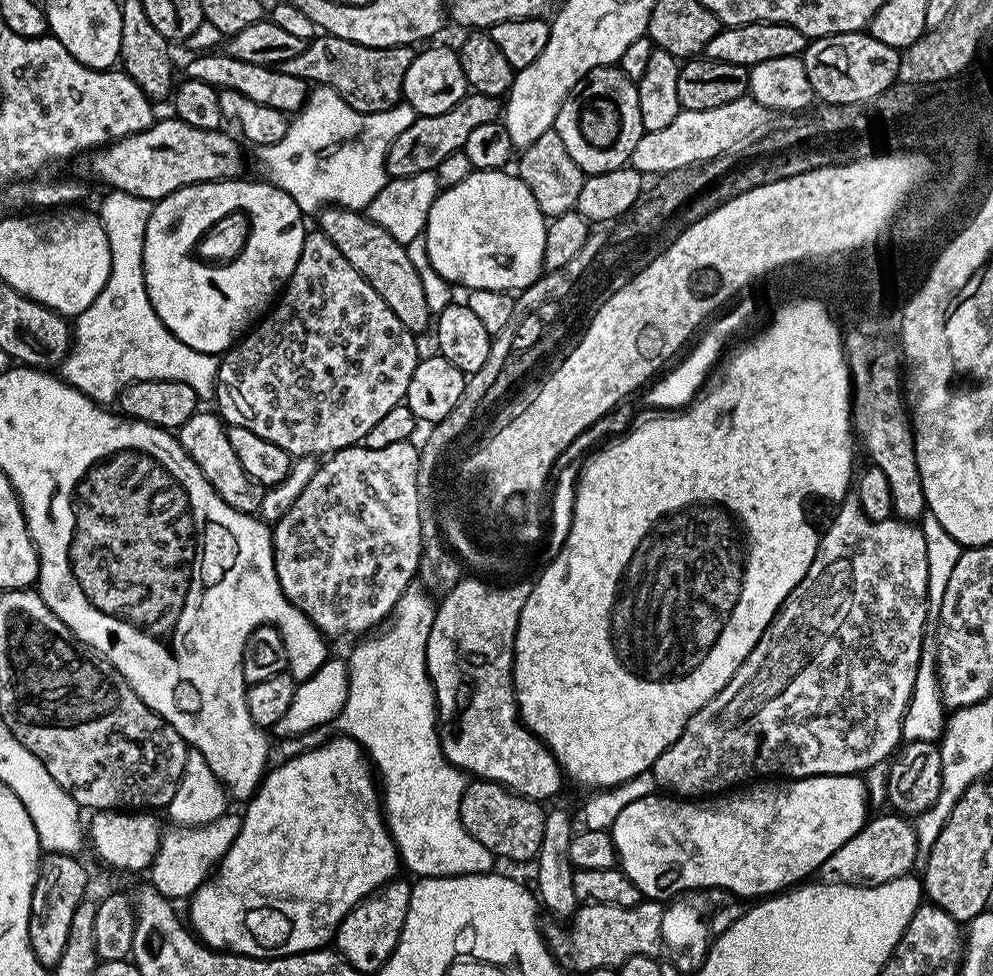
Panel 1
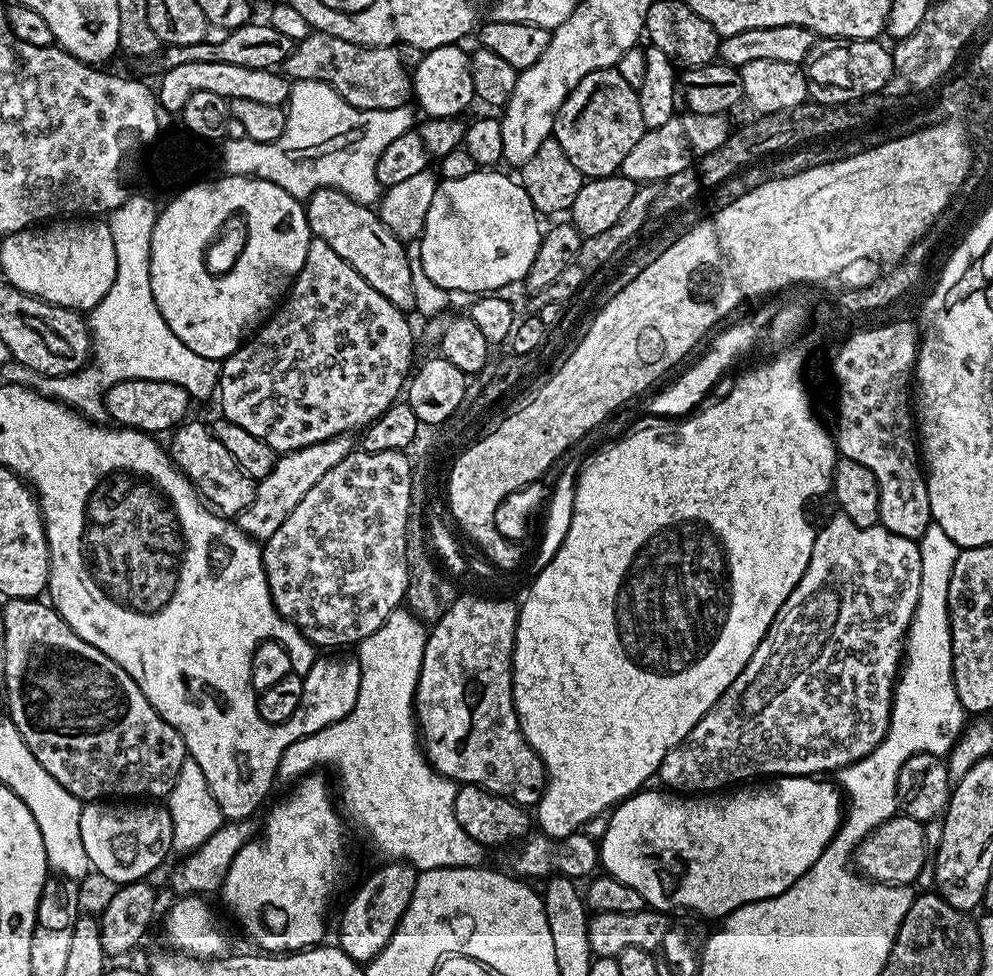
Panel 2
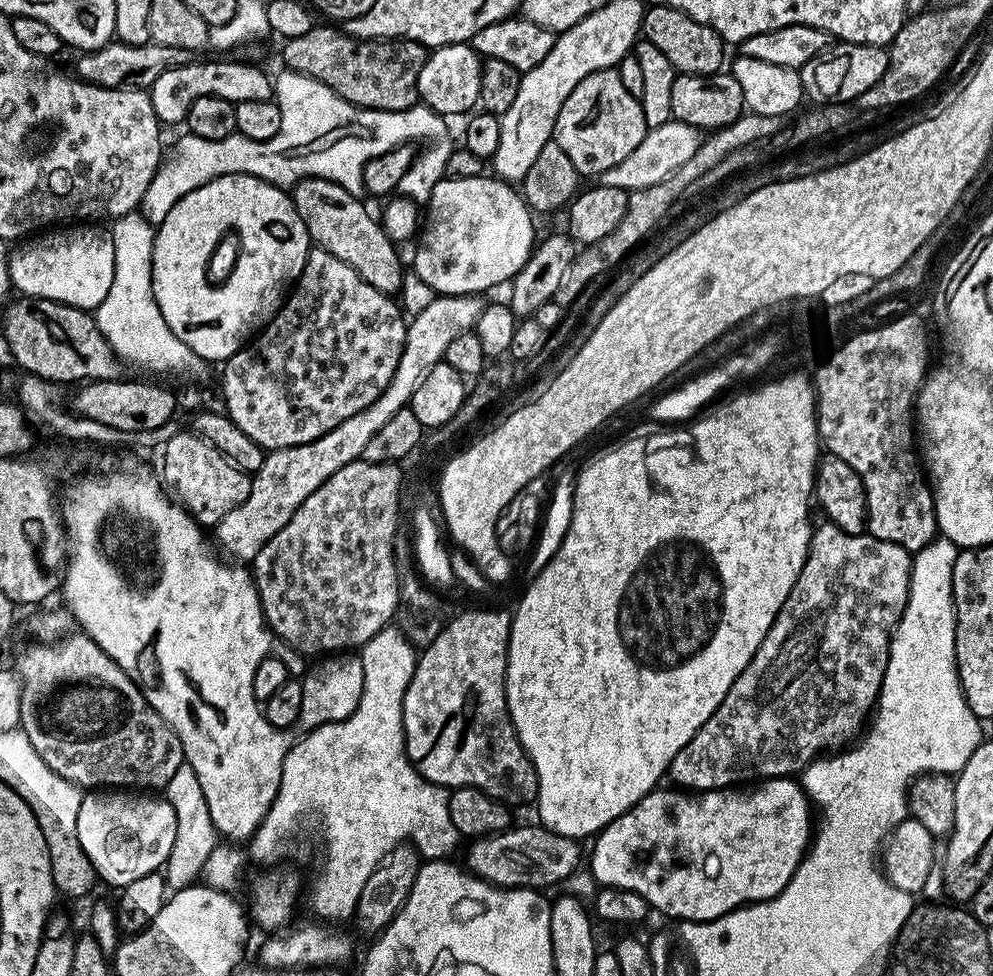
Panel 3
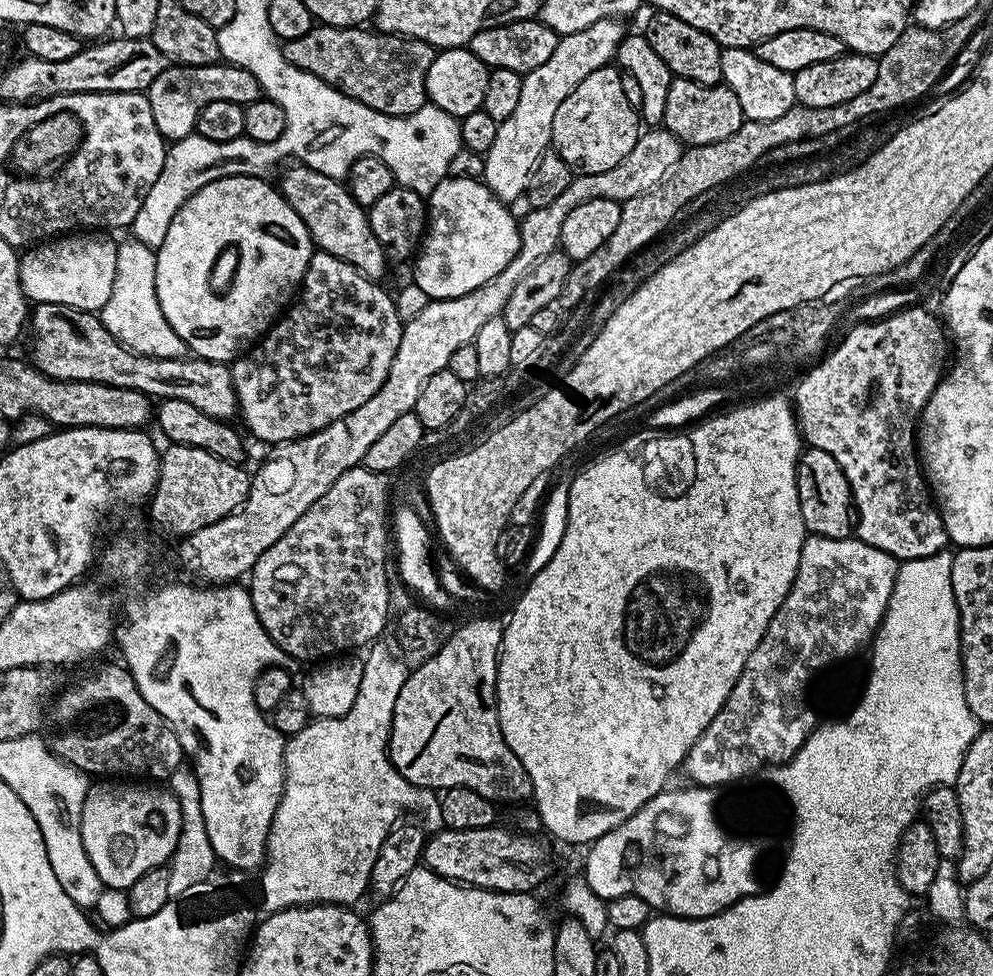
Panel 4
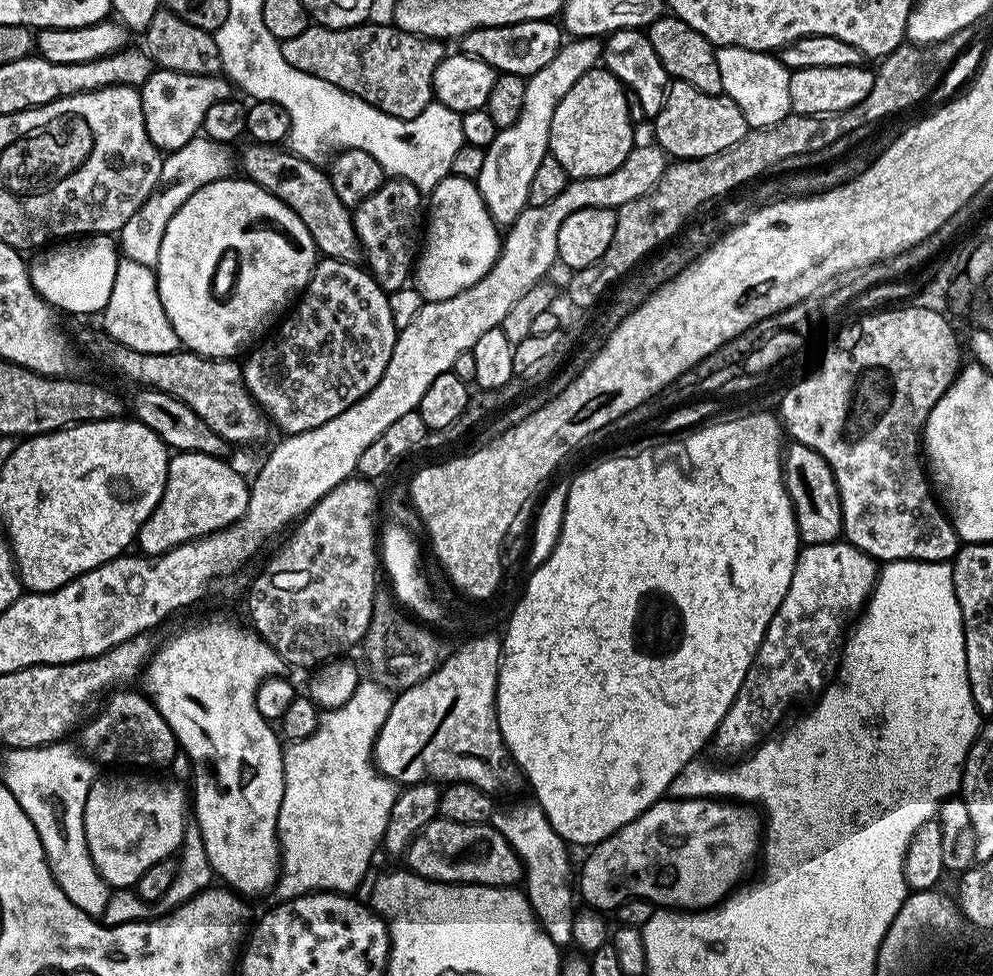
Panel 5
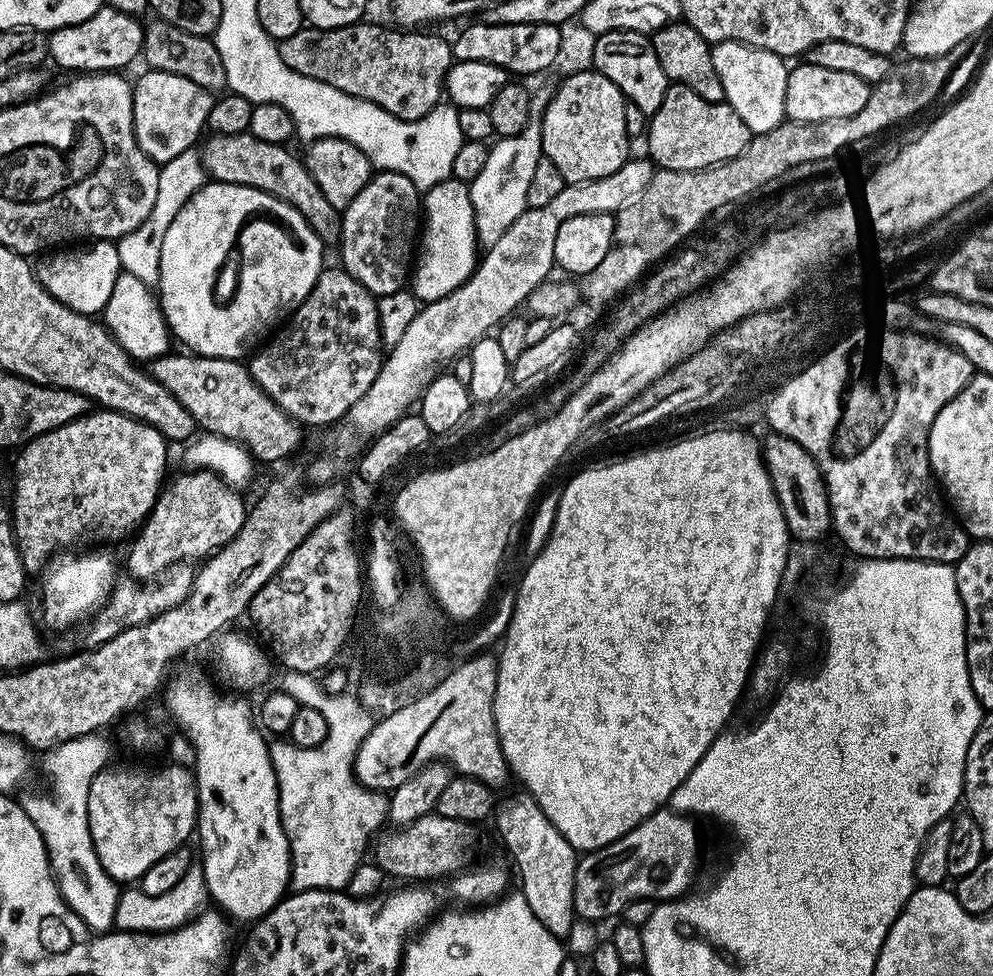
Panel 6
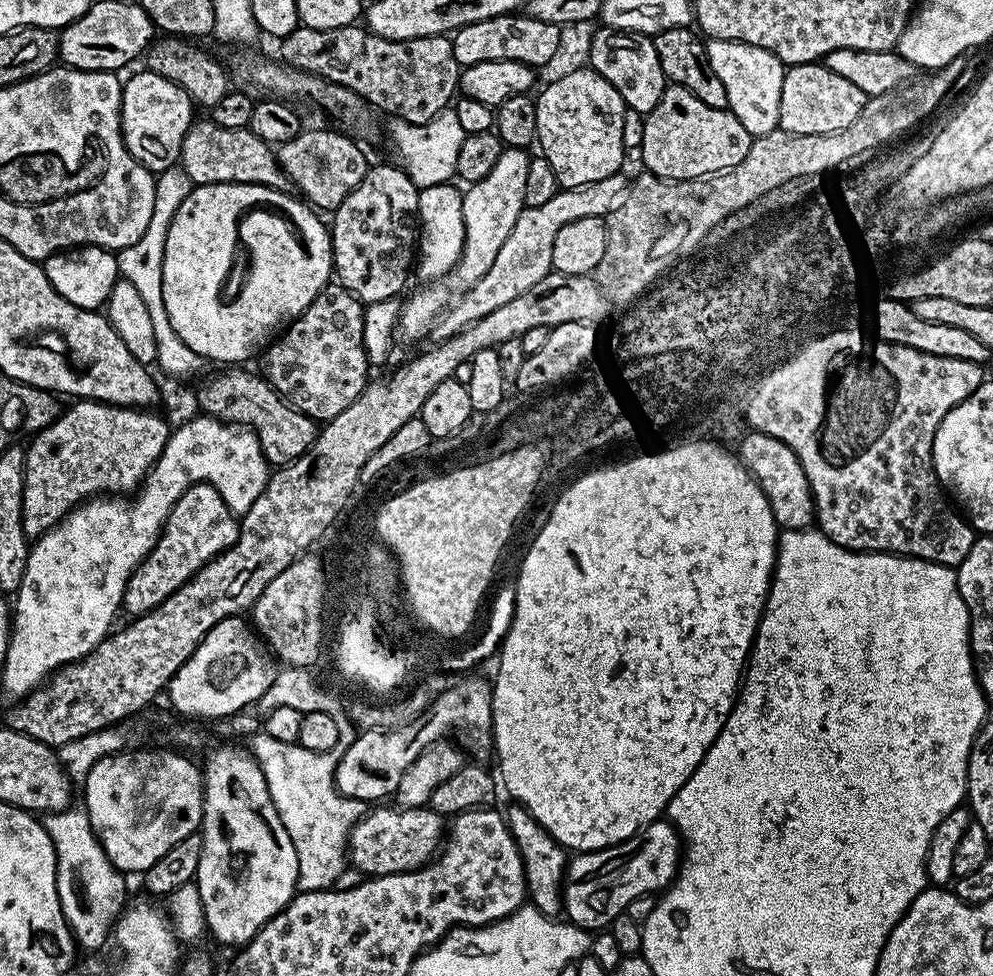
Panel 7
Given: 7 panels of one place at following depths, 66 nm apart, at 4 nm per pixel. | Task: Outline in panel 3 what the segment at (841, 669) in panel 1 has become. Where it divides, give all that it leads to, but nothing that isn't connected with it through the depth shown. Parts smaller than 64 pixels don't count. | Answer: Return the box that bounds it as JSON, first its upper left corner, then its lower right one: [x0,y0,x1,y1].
[670,522,914,792]

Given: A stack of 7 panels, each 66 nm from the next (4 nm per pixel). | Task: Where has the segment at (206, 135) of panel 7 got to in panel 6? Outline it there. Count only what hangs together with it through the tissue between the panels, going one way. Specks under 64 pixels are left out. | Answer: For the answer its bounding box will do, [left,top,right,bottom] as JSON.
[199,132,341,246]

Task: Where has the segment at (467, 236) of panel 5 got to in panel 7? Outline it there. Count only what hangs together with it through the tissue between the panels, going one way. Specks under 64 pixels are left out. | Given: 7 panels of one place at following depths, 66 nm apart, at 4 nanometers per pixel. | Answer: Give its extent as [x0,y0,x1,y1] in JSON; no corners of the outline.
[414,183,465,283]

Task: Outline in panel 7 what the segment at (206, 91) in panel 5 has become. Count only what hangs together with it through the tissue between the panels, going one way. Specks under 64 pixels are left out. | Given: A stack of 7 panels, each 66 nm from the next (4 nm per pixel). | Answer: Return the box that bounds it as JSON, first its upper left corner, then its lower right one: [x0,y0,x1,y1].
[120,70,194,174]

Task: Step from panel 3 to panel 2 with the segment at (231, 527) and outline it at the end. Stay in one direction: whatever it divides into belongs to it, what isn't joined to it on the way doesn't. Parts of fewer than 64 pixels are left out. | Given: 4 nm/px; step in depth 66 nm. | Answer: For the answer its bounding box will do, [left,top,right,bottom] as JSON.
[238,435,353,542]

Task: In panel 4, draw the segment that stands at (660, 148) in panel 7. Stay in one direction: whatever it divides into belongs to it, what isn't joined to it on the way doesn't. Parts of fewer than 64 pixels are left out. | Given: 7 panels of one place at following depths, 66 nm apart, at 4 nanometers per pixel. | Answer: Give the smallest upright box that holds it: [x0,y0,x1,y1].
[662,78,744,148]

